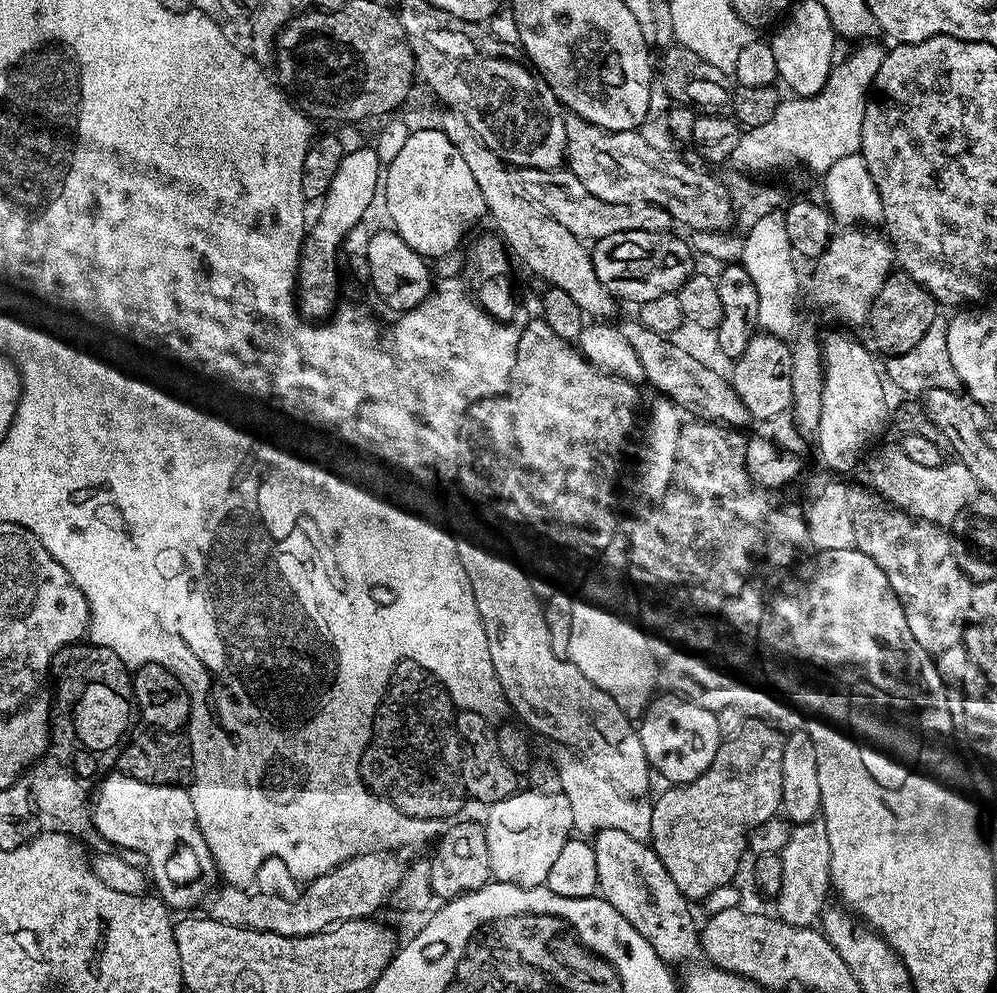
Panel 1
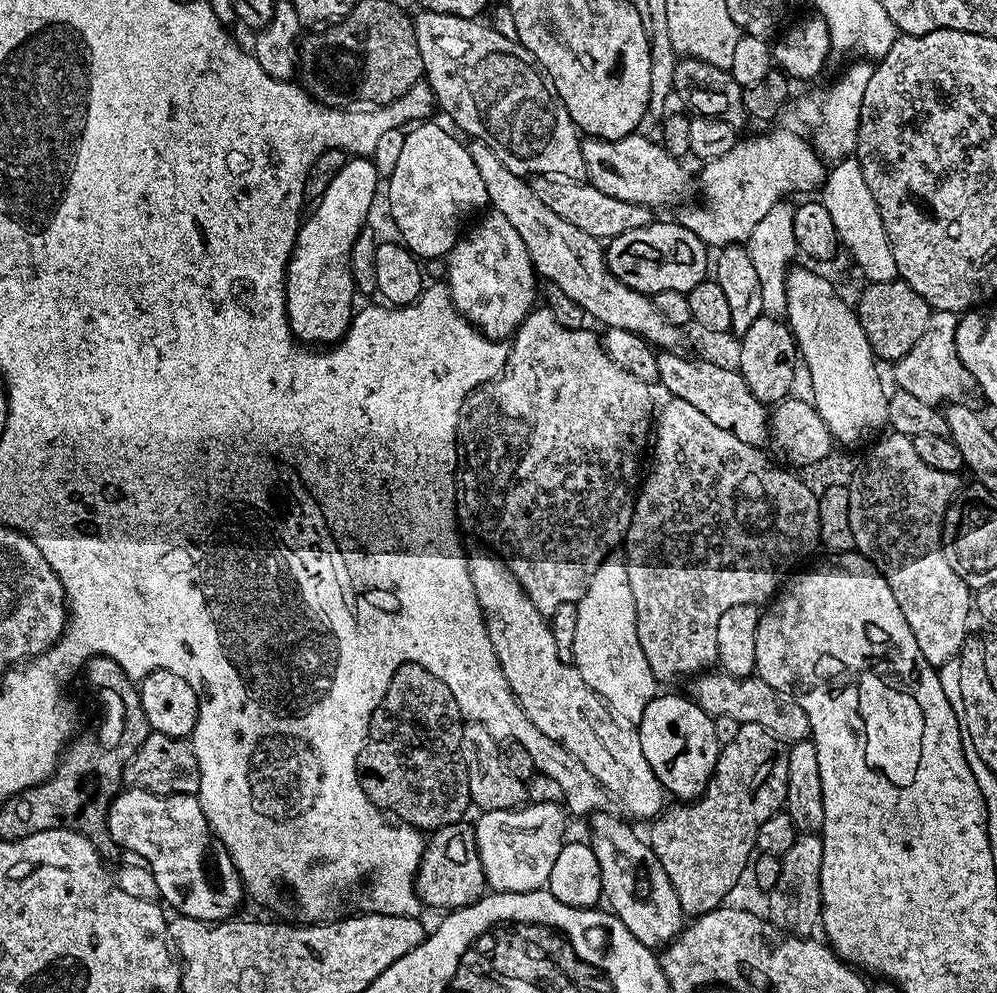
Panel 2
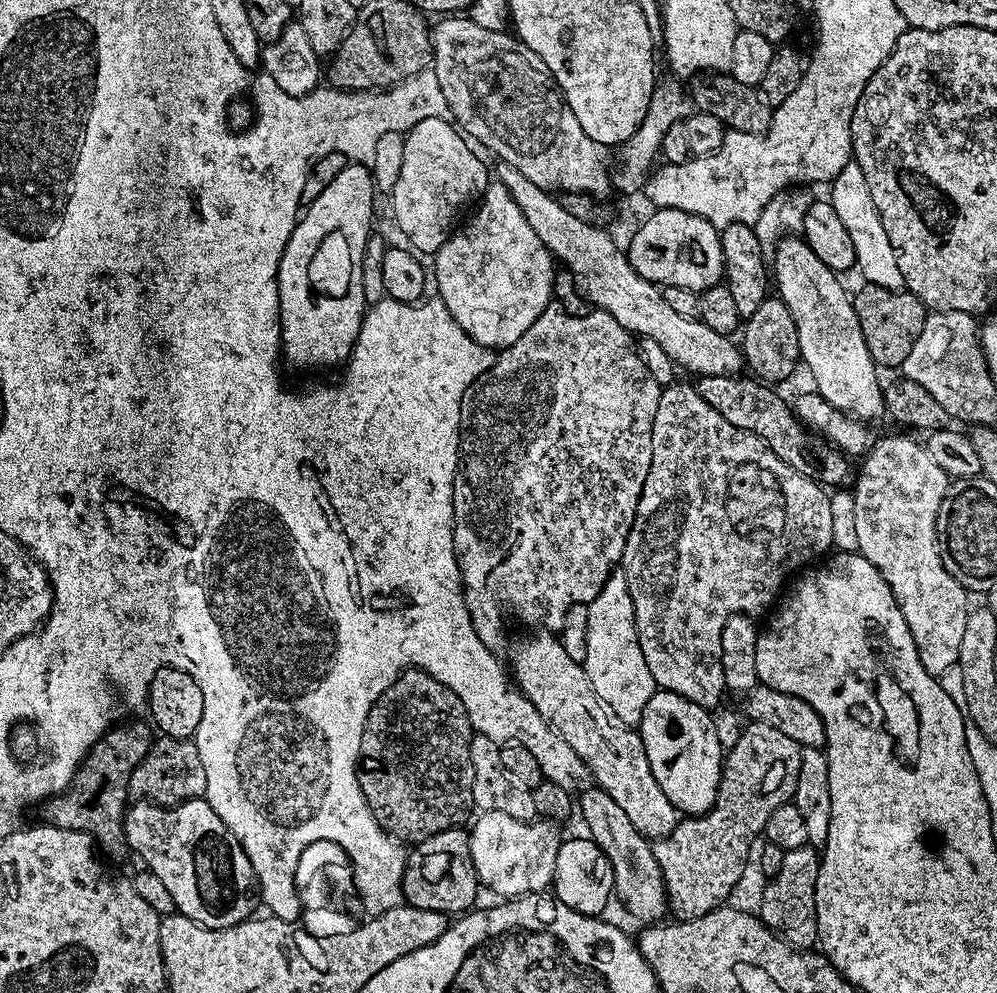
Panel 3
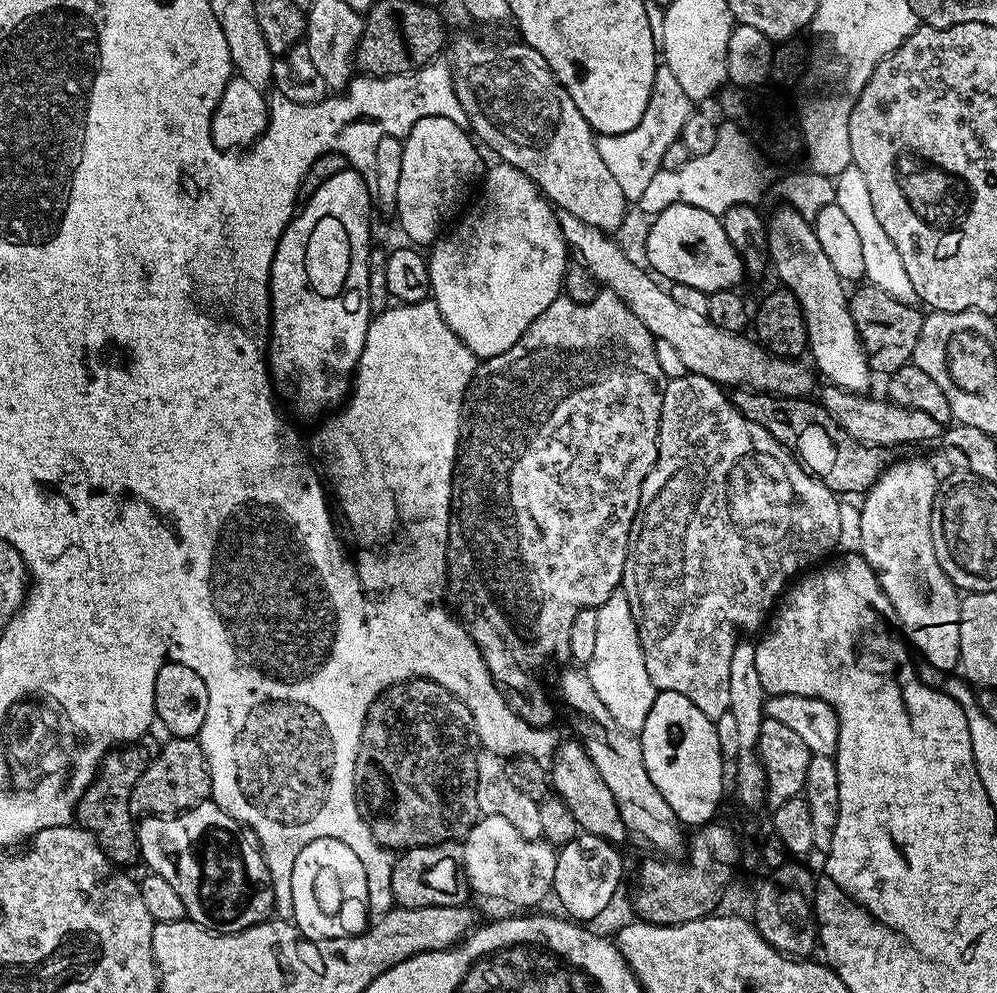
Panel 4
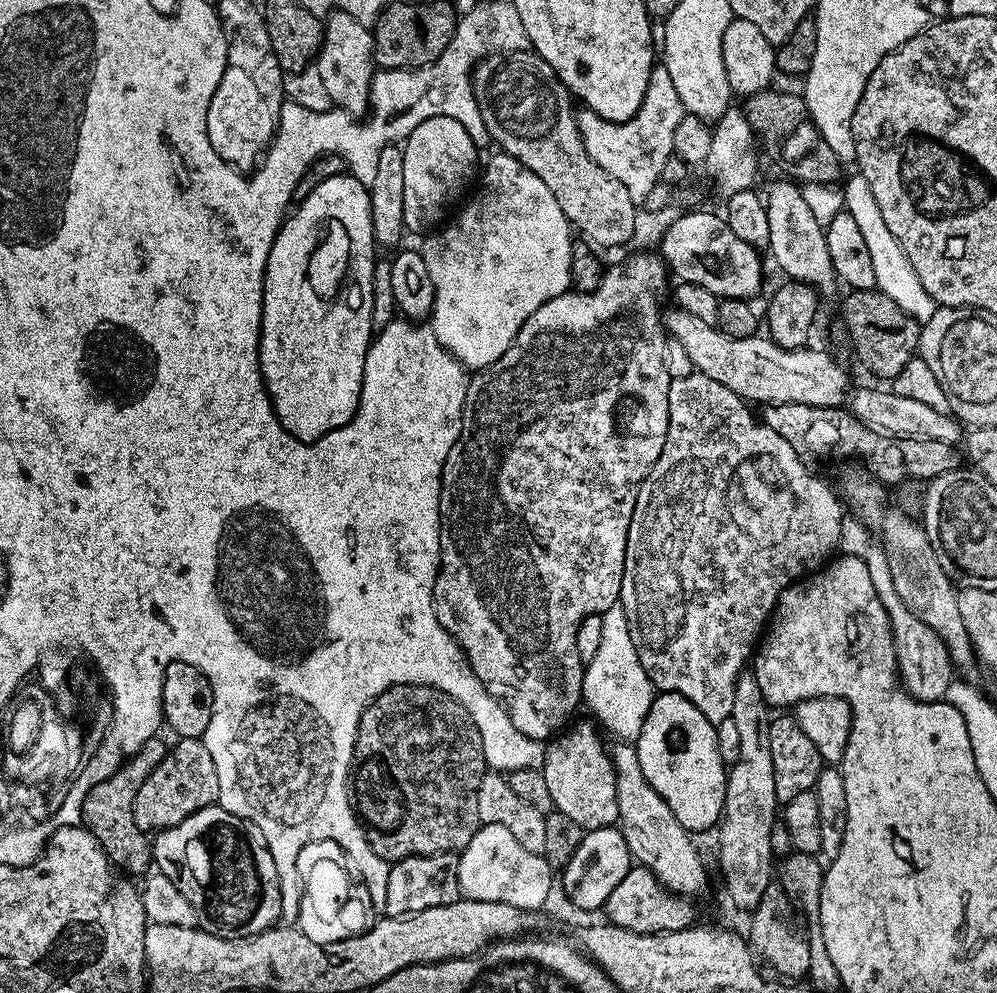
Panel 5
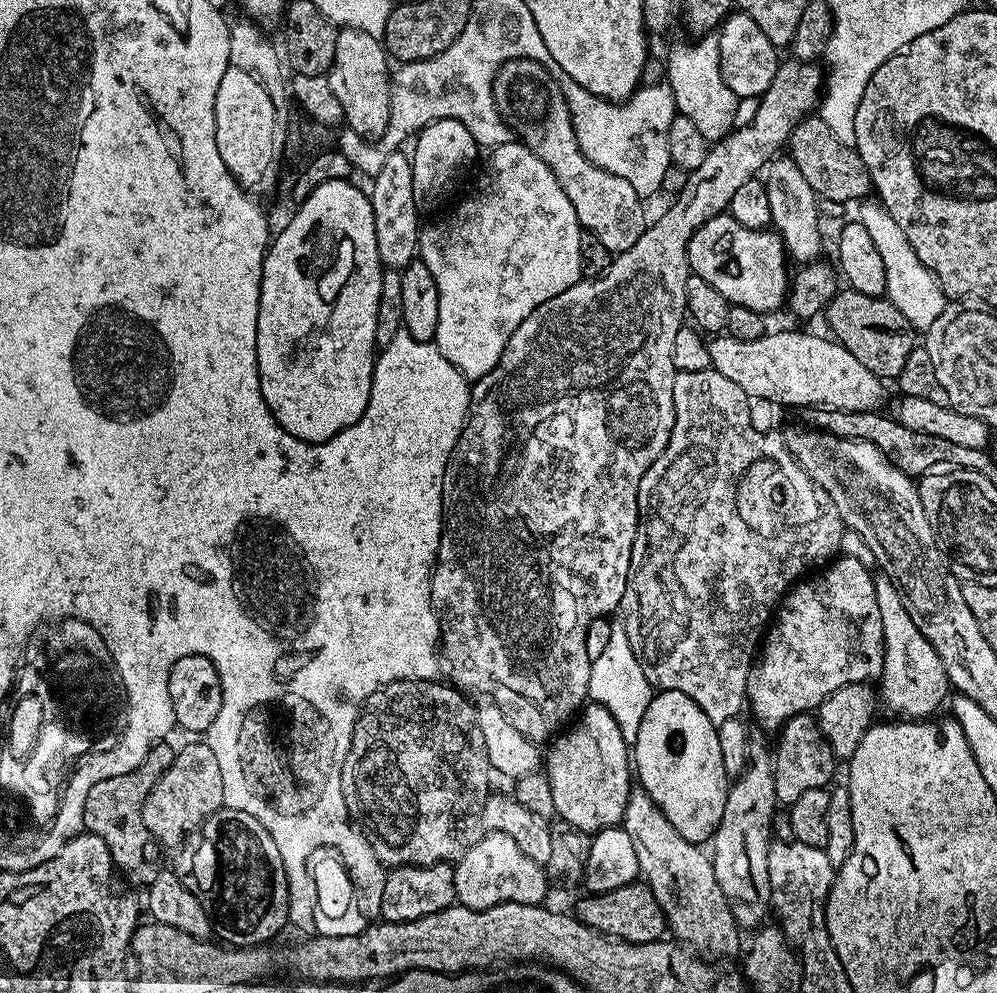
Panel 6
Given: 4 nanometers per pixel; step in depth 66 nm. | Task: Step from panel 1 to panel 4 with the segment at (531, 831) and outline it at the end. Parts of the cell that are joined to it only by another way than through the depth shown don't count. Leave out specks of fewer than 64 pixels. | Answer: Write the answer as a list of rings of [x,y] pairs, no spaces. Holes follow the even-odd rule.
[[[481,816],[468,831],[464,845],[464,869],[469,889],[492,900],[517,904],[517,909],[532,910],[552,892],[557,849],[541,838],[522,838],[506,818]]]

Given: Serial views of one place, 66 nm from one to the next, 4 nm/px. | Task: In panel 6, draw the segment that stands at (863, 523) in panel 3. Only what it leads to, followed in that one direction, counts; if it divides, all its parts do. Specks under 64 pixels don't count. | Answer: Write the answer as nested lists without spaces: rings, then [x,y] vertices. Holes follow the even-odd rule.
[[[880,574],[875,577],[875,581],[878,614],[882,618],[882,638],[884,639],[884,670],[878,677],[879,699],[882,704],[885,704],[893,712],[893,717],[896,718],[927,720],[935,717],[939,713],[936,711],[939,710],[940,703],[944,699],[946,699],[945,701],[949,699],[950,685],[946,674],[946,666],[942,666],[942,658],[938,658],[938,652],[934,650],[934,646],[930,646],[930,642],[926,642],[926,634],[922,634],[922,630],[918,630],[918,626],[914,626],[914,618],[910,618],[902,598],[890,582],[890,578]]]

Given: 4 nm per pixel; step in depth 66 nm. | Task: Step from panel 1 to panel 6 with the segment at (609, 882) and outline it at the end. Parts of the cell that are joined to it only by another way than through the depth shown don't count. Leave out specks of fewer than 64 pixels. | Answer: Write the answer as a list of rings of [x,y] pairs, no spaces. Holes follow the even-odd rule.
[[[589,703],[587,707],[585,707],[583,711],[579,713],[578,719],[575,721],[575,723],[573,723],[571,727],[569,727],[567,730],[561,731],[559,735],[557,735],[555,739],[553,739],[551,743],[547,745],[547,747],[548,746],[548,752],[546,748],[546,775],[548,781],[550,782],[550,790],[554,794],[554,806],[556,807],[556,816],[559,817],[559,819],[564,820],[572,828],[576,828],[580,832],[599,830],[601,828],[617,827],[617,825],[619,825],[624,819],[624,811],[626,810],[628,795],[632,793],[634,787],[634,768],[633,765],[630,763],[630,746],[622,738],[622,730],[618,730],[618,722],[614,722],[614,718],[610,714],[610,710],[606,710],[601,704]]]

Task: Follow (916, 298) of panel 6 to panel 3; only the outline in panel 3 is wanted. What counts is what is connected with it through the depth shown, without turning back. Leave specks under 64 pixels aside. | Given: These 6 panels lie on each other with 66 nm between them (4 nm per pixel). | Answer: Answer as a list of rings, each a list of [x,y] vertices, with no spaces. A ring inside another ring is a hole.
[[[855,166],[842,169],[831,182],[830,189],[832,189],[830,202],[834,210],[838,210],[838,218],[842,218],[842,226],[846,226],[850,242],[854,242],[858,272],[864,275],[863,279],[869,284],[889,288],[892,292],[901,291],[904,288],[902,270],[898,270],[898,262],[894,258],[894,246],[890,246],[890,238],[886,238],[886,230],[882,230],[878,210],[874,210],[874,198],[870,198],[870,186],[866,186],[862,170]]]

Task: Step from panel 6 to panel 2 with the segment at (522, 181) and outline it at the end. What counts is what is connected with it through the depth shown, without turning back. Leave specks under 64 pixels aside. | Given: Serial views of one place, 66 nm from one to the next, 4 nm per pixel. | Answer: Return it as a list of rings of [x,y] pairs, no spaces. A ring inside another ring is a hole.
[[[488,210],[480,218],[481,220],[472,229],[469,227],[461,235],[455,246],[448,252],[446,283],[454,306],[471,324],[476,325],[484,335],[489,336],[492,340],[507,341],[515,336],[522,321],[531,314],[533,308],[537,307],[538,275],[536,267],[532,265],[530,250],[526,250],[526,242],[522,242],[518,230],[510,226],[505,216],[495,210]]]

